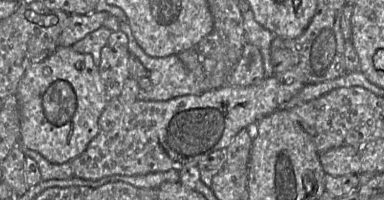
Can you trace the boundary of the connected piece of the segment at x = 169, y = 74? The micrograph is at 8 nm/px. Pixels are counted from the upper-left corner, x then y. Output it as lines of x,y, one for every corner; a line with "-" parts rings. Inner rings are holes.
120,21
120,30
128,37
128,51
136,56
148,71
152,89
140,89
138,100
168,101
184,95
199,95
203,91
194,74
180,61
177,55
156,58
147,55
136,42
127,22

